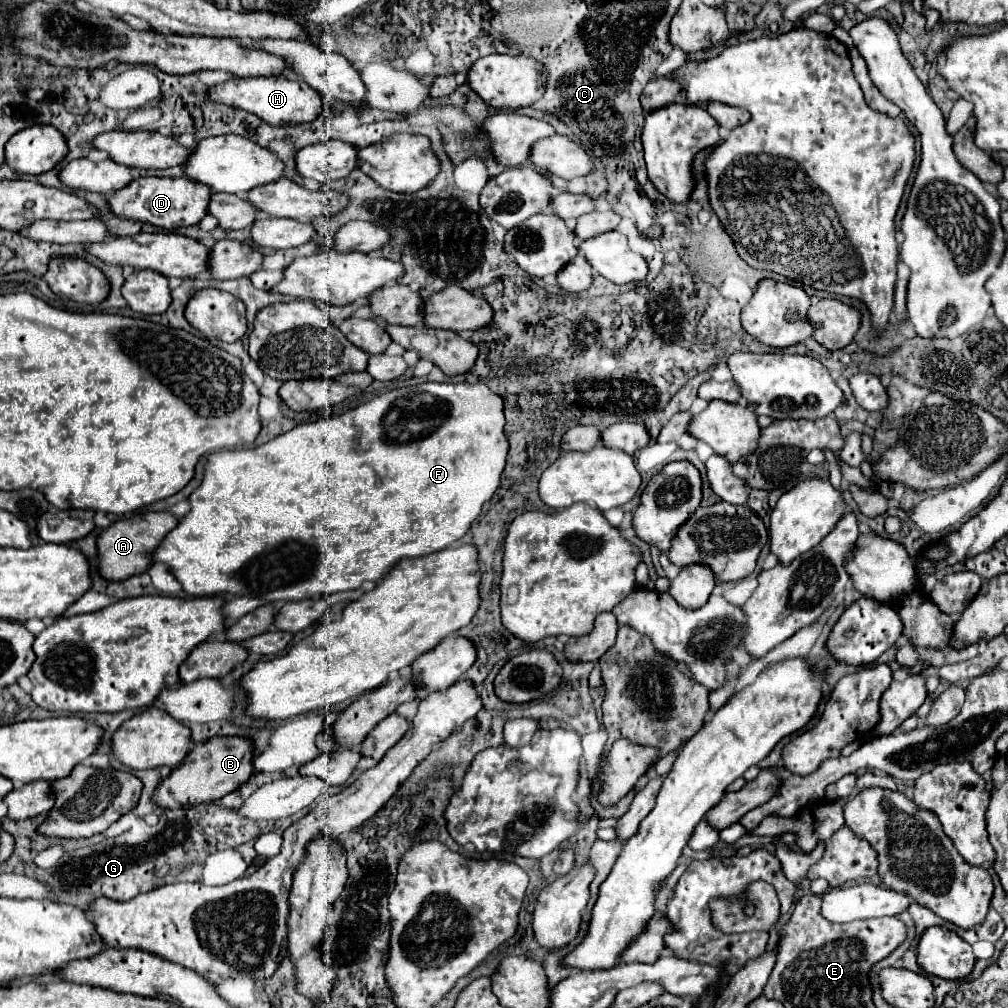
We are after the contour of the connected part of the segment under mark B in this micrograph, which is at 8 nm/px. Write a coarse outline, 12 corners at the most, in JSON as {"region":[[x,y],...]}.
{"region":[[212,737],[162,779],[162,809],[216,801],[252,775],[252,741]]}

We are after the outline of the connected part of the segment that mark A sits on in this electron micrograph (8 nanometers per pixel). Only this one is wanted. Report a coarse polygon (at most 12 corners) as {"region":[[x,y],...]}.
{"region":[[144,513],[98,535],[98,573],[124,581],[152,565],[176,527],[170,513]]}

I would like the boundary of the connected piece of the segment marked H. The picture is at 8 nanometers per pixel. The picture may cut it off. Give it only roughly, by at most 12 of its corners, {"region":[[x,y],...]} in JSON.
{"region":[[232,77],[214,103],[268,125],[314,121],[322,97],[302,79]]}

